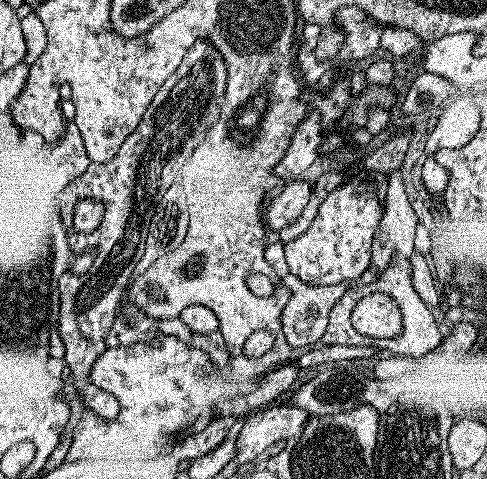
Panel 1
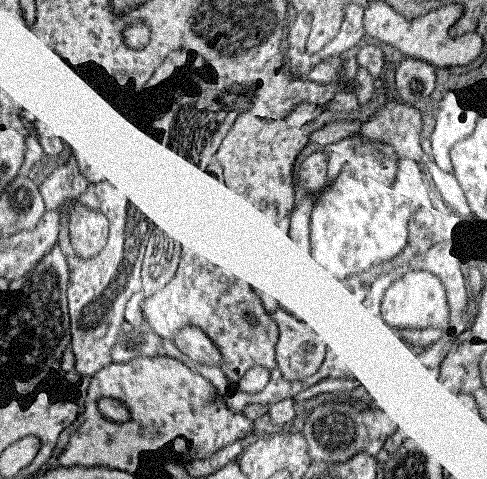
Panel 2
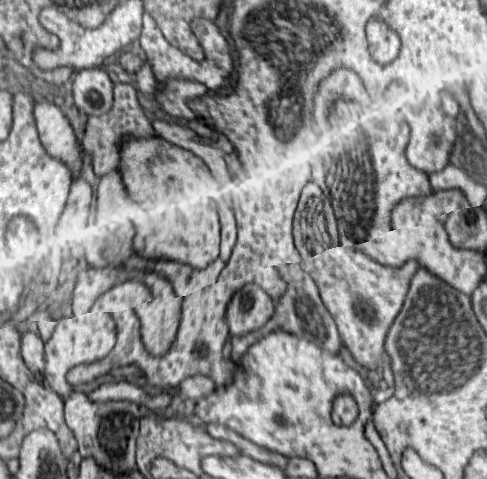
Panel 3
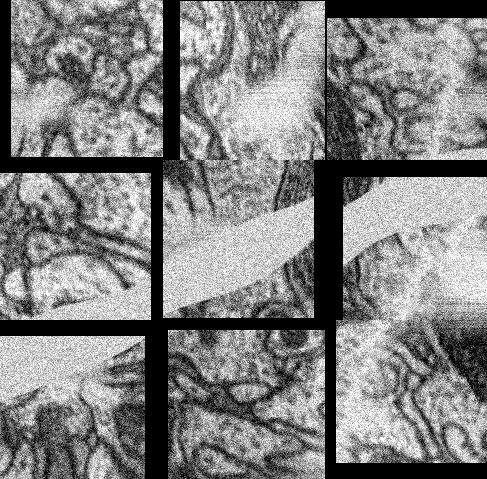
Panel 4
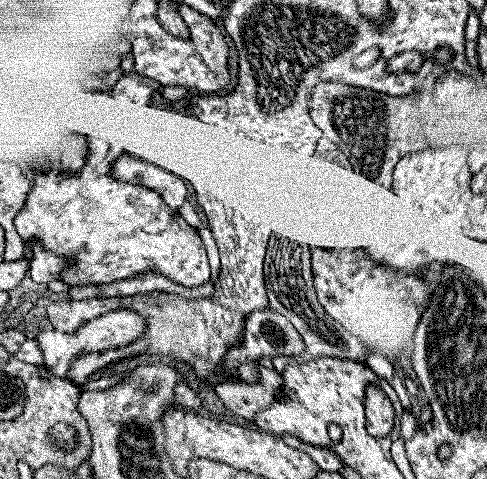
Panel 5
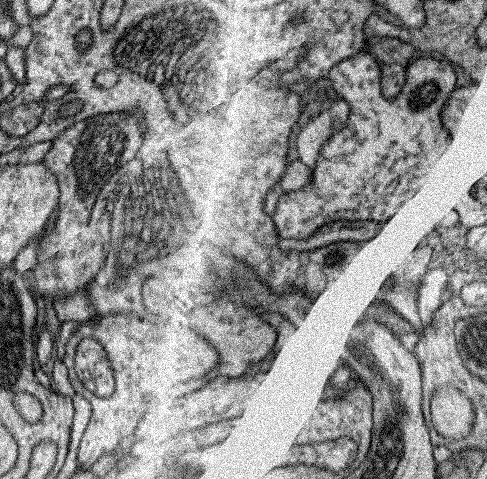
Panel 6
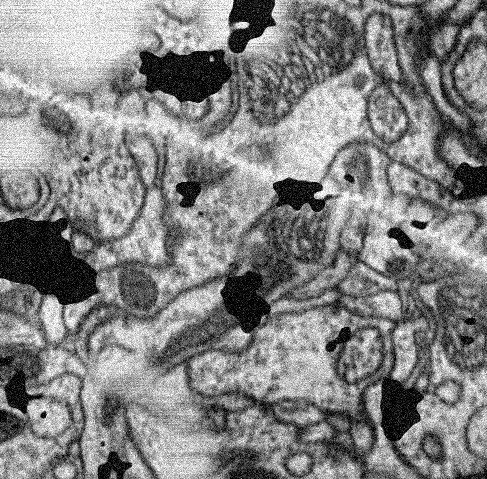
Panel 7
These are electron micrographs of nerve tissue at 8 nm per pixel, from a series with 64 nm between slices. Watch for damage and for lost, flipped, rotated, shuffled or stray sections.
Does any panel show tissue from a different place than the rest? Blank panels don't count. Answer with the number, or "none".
none

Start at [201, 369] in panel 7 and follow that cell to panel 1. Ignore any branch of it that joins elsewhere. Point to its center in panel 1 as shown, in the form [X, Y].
[164, 391]

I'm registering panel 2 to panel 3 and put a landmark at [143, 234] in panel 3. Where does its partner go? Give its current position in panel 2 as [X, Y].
[399, 233]

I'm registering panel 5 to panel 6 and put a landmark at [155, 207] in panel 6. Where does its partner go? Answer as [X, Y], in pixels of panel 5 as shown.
[281, 267]

